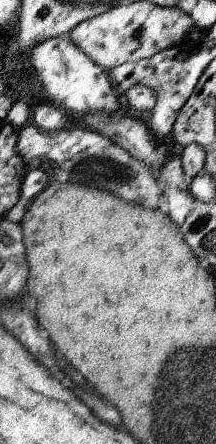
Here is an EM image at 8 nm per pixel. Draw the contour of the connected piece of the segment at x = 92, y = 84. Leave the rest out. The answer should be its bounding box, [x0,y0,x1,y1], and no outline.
[27,36,122,115]

